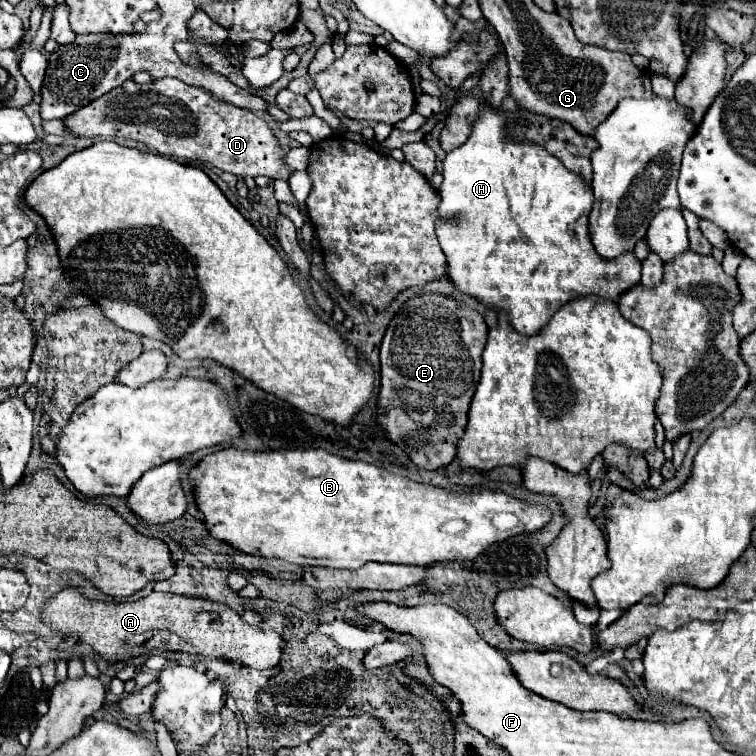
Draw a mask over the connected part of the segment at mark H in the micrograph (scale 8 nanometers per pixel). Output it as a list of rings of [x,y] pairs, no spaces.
[[[480,104],[480,110],[478,110],[478,118],[474,120],[472,124],[472,132],[468,136],[468,140],[454,148],[452,152],[446,154],[446,158],[442,160],[442,186],[440,186],[440,206],[438,206],[438,222],[436,222],[436,236],[440,240],[440,246],[442,246],[442,252],[446,254],[446,258],[450,260],[450,268],[448,268],[448,276],[450,280],[458,286],[458,290],[462,294],[472,294],[476,296],[478,300],[482,300],[484,304],[490,304],[494,306],[496,310],[506,310],[508,316],[510,316],[510,322],[514,326],[514,330],[518,330],[520,334],[526,334],[526,336],[532,336],[532,334],[538,334],[540,328],[552,318],[552,314],[562,306],[566,304],[568,300],[574,300],[578,298],[580,294],[582,296],[588,296],[588,294],[596,294],[596,296],[602,296],[602,298],[610,298],[610,300],[616,300],[622,292],[626,292],[628,288],[636,286],[640,282],[640,268],[642,268],[642,262],[636,258],[634,252],[626,252],[624,256],[616,256],[616,260],[604,260],[596,248],[592,246],[590,242],[590,232],[588,232],[588,216],[590,216],[590,208],[594,204],[594,192],[590,188],[590,184],[586,180],[582,180],[580,174],[574,174],[570,172],[568,168],[564,168],[564,164],[548,154],[548,150],[536,142],[526,142],[526,140],[514,140],[510,138],[510,132],[508,132],[508,114],[502,110],[502,108],[492,108],[488,104]]]

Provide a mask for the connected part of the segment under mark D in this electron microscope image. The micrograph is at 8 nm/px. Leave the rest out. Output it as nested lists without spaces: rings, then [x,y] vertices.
[[[168,76],[148,84],[126,80],[120,88],[68,116],[64,124],[76,136],[130,138],[162,156],[204,160],[238,178],[266,176],[270,180],[288,180],[292,176],[284,160],[286,150],[258,114],[216,100],[210,92]]]

